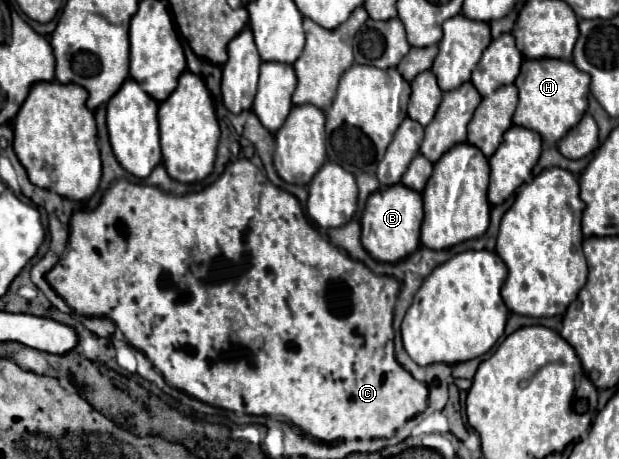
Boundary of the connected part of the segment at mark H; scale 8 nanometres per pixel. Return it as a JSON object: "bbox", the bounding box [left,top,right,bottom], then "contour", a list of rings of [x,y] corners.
{"bbox":[513,58,589,144],"contour":[[[539,58],[539,60],[523,60],[521,74],[515,80],[515,86],[519,88],[519,104],[513,114],[513,124],[535,130],[543,136],[545,142],[557,144],[561,136],[587,110],[587,96],[589,96],[589,74],[575,68],[573,62],[557,60],[557,58]]]}

